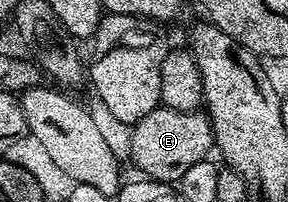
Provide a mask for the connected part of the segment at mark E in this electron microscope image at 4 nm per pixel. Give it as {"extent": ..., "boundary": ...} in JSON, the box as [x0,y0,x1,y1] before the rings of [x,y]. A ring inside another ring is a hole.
{"extent":[130,105,213,184],"boundary":[[[162,105],[155,107],[130,128],[131,159],[139,163],[144,176],[156,183],[178,184],[181,177],[197,161],[208,158],[213,151],[211,121],[202,110],[178,111]]]}

